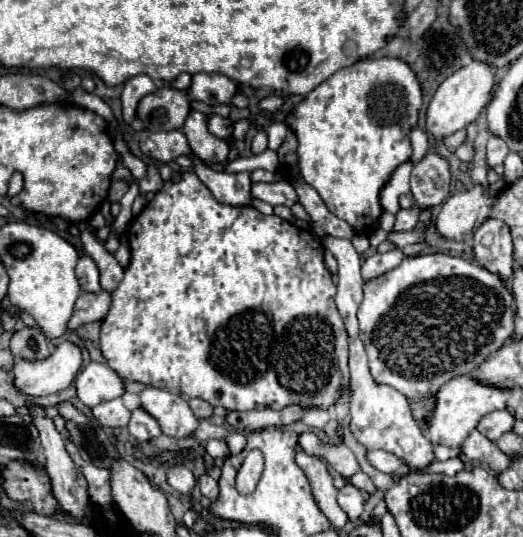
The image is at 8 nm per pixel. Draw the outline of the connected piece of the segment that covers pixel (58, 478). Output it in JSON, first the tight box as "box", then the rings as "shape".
{"box":[29,406,87,518],"shape":[[[33,406],[33,408],[29,408],[29,410],[31,410],[31,416],[33,416],[33,424],[37,426],[37,430],[39,430],[39,434],[41,434],[41,444],[43,444],[43,448],[45,448],[45,458],[47,458],[45,468],[47,468],[47,474],[49,474],[49,478],[51,478],[53,494],[55,494],[55,498],[59,500],[59,504],[61,504],[61,508],[63,508],[65,512],[69,512],[69,514],[75,516],[75,518],[83,518],[85,506],[87,506],[87,480],[83,478],[83,474],[79,474],[79,468],[73,464],[71,456],[67,454],[65,444],[63,444],[63,436],[55,430],[53,420],[49,420],[39,406]]]}

